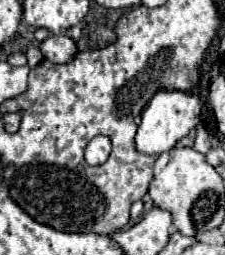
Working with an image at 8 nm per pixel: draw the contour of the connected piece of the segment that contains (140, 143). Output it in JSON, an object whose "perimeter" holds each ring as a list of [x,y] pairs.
{"perimeter":[[[157,91],[153,99],[147,103],[141,115],[141,125],[137,129],[137,151],[147,153],[147,155],[159,155],[169,151],[181,137],[185,137],[197,123],[201,115],[201,101],[193,93],[183,93],[183,91]]]}

